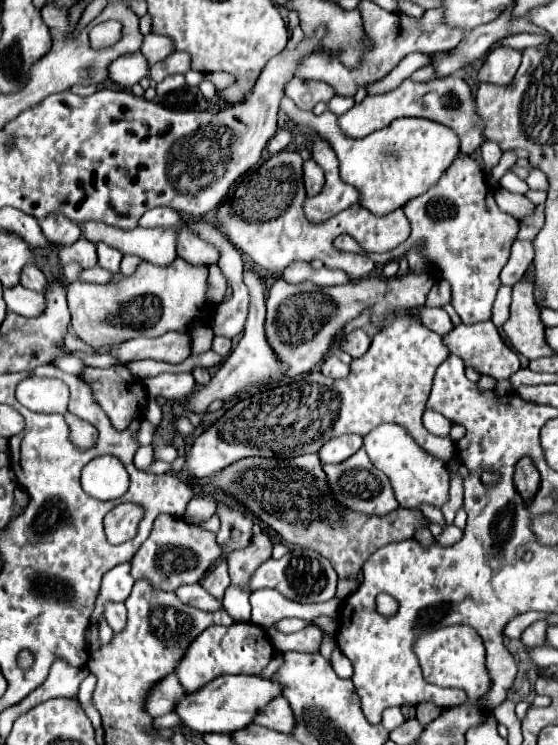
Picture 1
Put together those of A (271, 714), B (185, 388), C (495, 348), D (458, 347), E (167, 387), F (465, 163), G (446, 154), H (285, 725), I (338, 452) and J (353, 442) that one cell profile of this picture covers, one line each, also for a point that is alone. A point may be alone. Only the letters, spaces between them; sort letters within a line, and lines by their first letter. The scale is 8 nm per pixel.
A H
B E
C D
F
G
I J

